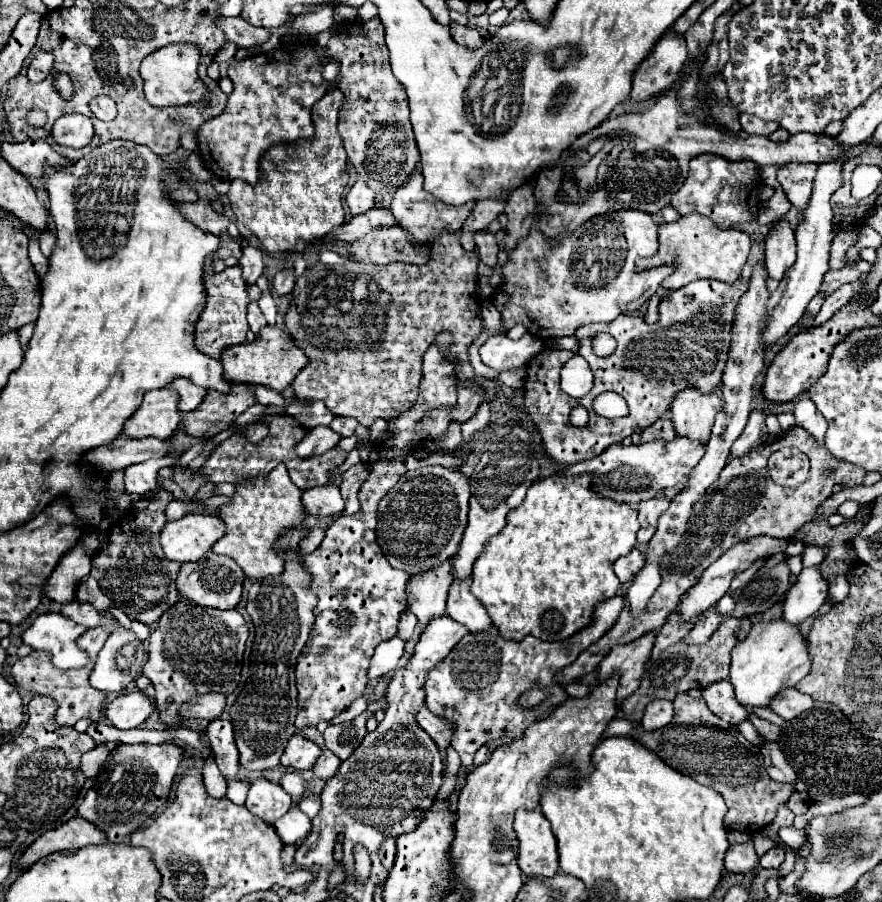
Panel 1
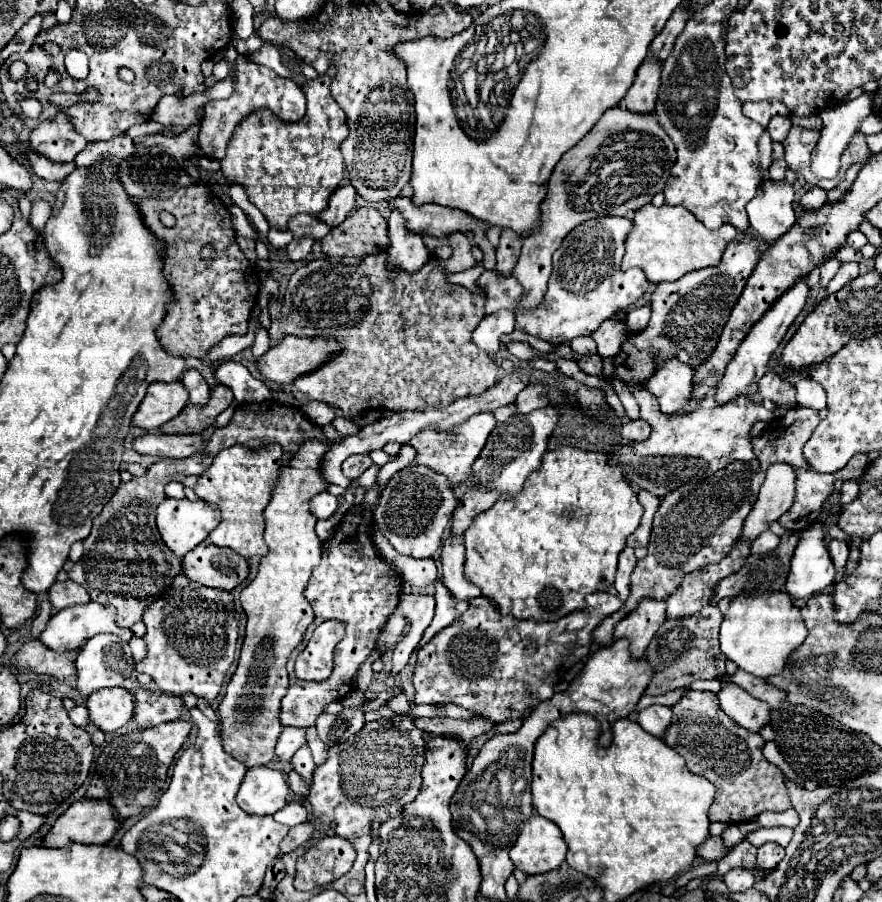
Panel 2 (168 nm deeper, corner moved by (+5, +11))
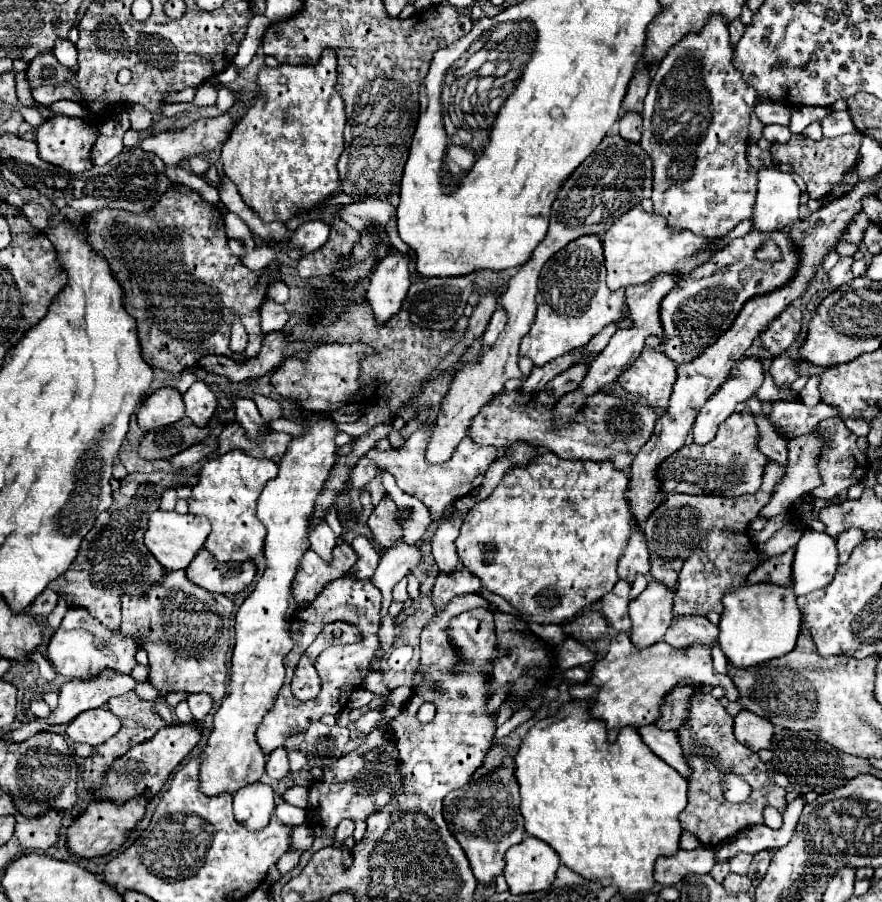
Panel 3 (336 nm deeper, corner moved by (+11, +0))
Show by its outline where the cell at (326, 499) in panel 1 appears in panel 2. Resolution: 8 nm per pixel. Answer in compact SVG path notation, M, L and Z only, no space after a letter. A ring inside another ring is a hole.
M323 491L311 499L311 513L317 519L329 519L335 513L335 509L337 509L337 497L333 497L327 491Z

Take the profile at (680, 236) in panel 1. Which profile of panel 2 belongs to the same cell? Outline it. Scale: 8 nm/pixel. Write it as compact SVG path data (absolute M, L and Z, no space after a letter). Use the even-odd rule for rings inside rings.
M649 203L635 211L633 229L625 239L625 255L621 261L621 271L639 267L645 271L647 279L655 285L663 281L675 281L685 273L709 265L719 265L723 249L729 245L731 239L735 239L735 235L737 229L733 225L723 225L715 231L709 231L685 207L669 207L669 205L655 207L653 203Z

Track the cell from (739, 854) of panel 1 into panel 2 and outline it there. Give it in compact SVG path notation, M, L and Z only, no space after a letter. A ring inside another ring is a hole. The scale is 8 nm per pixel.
M709 837L705 843L701 843L697 847L697 857L705 859L705 861L713 861L713 859L721 859L725 855L725 847L721 837Z

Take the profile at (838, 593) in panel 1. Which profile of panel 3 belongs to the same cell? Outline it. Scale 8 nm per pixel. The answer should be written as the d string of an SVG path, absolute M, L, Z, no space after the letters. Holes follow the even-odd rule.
M847 530L837 538L837 550L839 550L839 564L847 562L851 556L851 550L863 542L861 530Z

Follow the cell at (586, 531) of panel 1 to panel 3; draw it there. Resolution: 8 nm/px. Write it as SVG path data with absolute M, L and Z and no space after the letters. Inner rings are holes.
M545 452L539 454L529 466L523 468L511 468L505 478L499 482L499 486L495 488L495 492L481 500L473 510L469 510L469 514L463 518L463 526L461 526L461 534L455 542L457 546L457 554L463 562L463 566L481 580L481 588L503 596L519 614L523 620L527 620L529 624L561 624L569 618L573 618L581 608L591 606L593 602L601 600L619 580L617 576L617 560L623 554L623 548L627 544L629 538L629 522L631 522L631 506L627 500L627 490L629 490L629 478L625 476L623 470L617 470L611 462L593 462L593 460L563 460L553 452Z

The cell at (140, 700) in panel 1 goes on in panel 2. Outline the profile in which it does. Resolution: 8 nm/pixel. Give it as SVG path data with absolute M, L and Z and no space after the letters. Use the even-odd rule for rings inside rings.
M121 687L99 689L91 693L91 697L87 697L85 707L89 711L89 721L105 733L117 731L133 717L131 693Z

